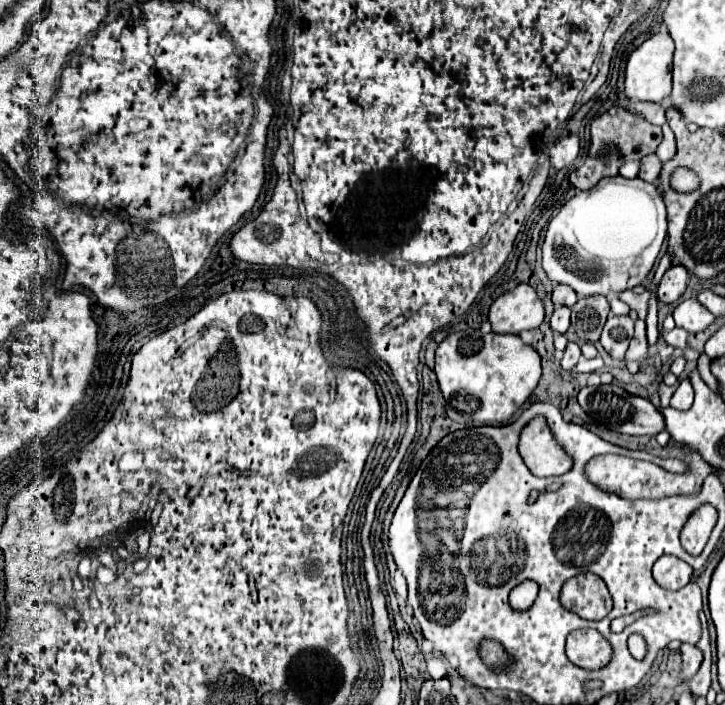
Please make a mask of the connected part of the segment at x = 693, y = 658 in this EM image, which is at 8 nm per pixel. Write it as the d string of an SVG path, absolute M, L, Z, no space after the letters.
M681 644L681 658L681 680L689 682L689 678L693 678L693 674L699 670L703 654L693 644Z

